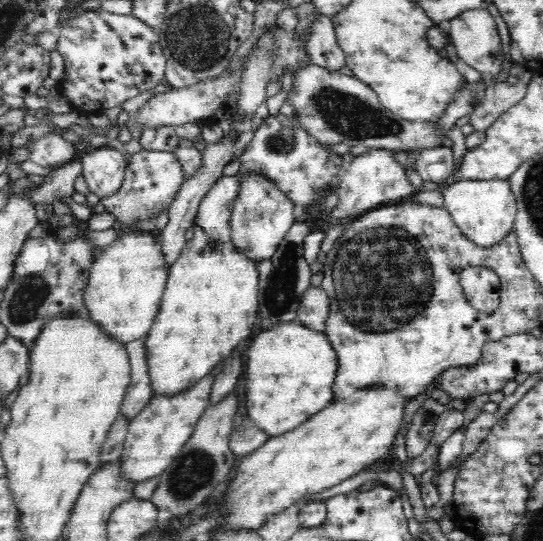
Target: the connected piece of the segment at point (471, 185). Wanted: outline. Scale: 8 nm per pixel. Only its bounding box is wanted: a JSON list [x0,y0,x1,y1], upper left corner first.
[423,180,517,248]

